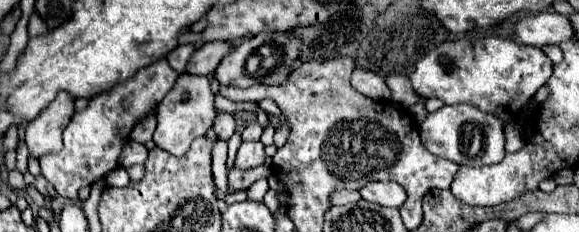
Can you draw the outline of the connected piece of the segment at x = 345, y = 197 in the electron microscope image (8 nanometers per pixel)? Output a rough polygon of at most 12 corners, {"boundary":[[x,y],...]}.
{"boundary":[[341,190],[331,196],[331,204],[361,200],[361,194]]}

